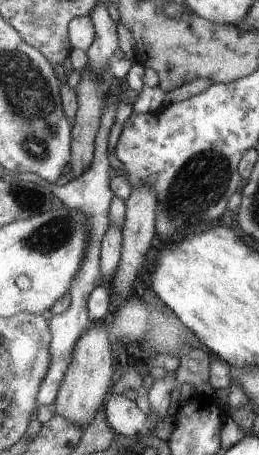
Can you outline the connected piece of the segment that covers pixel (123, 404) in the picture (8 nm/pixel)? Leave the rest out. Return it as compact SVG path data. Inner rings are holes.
M111 393L103 410L101 416L107 420L107 426L112 432L130 438L147 432L147 416L138 409L134 401L129 401L123 395Z

